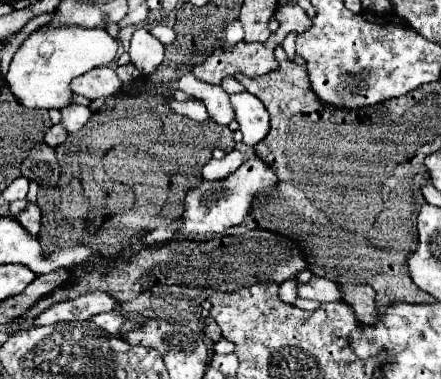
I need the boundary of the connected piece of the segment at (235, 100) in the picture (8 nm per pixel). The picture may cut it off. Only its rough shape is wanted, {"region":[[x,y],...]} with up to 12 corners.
{"region":[[249,92],[229,94],[243,142],[255,146],[269,130],[265,106]]}

